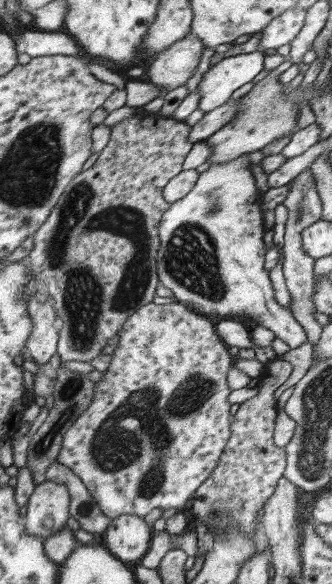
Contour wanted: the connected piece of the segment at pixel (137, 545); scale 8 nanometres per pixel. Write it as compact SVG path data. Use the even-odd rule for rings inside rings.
M123 514L114 518L105 530L104 542L108 552L117 560L134 566L148 553L152 535L152 527L144 518Z

